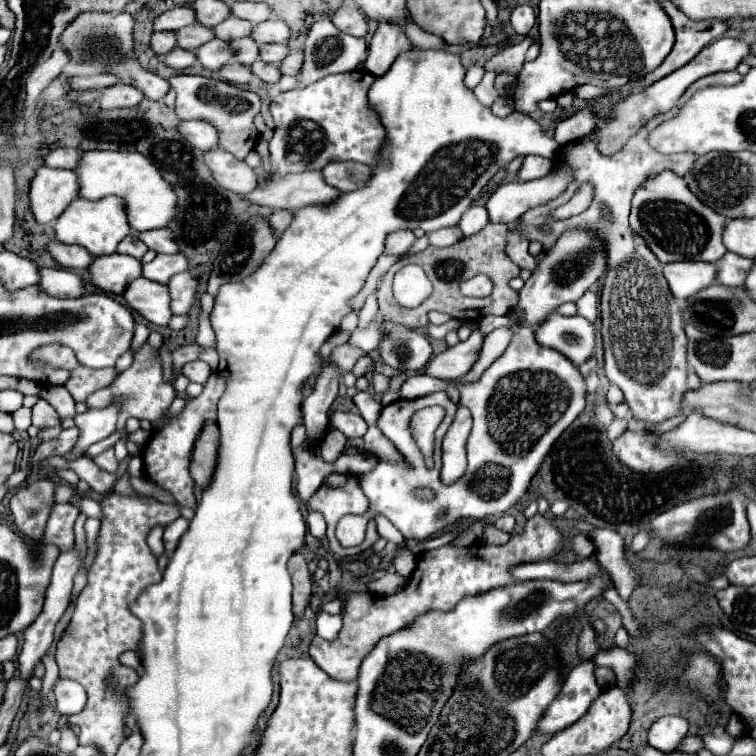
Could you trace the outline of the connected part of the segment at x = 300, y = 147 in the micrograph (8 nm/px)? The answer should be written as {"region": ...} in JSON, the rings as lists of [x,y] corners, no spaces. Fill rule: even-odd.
{"region":[[[355,69],[279,93],[271,101],[271,115],[275,119],[275,133],[269,141],[273,171],[281,177],[311,169],[321,171],[333,161],[361,161],[377,167],[381,145],[385,143],[385,127],[367,99],[373,81],[375,77],[365,69]]]}

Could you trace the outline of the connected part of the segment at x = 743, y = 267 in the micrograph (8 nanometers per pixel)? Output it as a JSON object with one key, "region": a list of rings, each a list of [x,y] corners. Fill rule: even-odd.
{"region":[[[727,253],[725,259],[719,259],[717,261],[717,267],[719,267],[719,275],[717,275],[717,281],[723,283],[723,285],[743,285],[751,267],[753,267],[753,259],[747,259],[747,257],[741,257],[737,253]]]}

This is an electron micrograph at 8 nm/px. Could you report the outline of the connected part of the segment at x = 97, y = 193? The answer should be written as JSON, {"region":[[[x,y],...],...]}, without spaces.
{"region":[[[87,151],[81,157],[79,167],[75,169],[79,175],[81,197],[97,201],[109,195],[117,195],[125,199],[127,219],[135,231],[153,231],[163,229],[175,217],[177,211],[177,195],[173,187],[161,177],[157,167],[143,157],[141,153],[131,151]]]}

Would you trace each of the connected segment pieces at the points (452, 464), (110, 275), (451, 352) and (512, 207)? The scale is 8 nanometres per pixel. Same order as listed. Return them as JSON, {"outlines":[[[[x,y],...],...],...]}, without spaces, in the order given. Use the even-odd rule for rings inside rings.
{"outlines":[[[[460,406],[455,415],[455,421],[451,429],[447,431],[443,439],[443,469],[441,469],[441,479],[443,483],[453,483],[465,473],[467,465],[467,455],[465,455],[465,443],[469,437],[472,427],[472,417],[470,411]]],[[[113,253],[113,255],[95,257],[89,271],[97,287],[101,287],[103,291],[121,295],[131,281],[141,277],[141,261],[129,255]]],[[[475,327],[473,335],[467,341],[461,341],[459,345],[449,347],[447,351],[431,357],[429,363],[425,365],[425,375],[439,379],[459,379],[475,363],[481,345],[483,345],[483,335],[479,327]]],[[[553,161],[553,169],[541,177],[541,179],[535,179],[535,181],[511,181],[511,183],[503,183],[487,201],[487,211],[489,211],[489,217],[491,217],[491,223],[515,223],[523,213],[527,213],[529,209],[533,207],[539,207],[539,205],[545,205],[549,201],[553,201],[555,197],[559,197],[567,187],[569,183],[573,181],[573,169],[567,165],[567,163],[559,163],[559,161]]]]}

